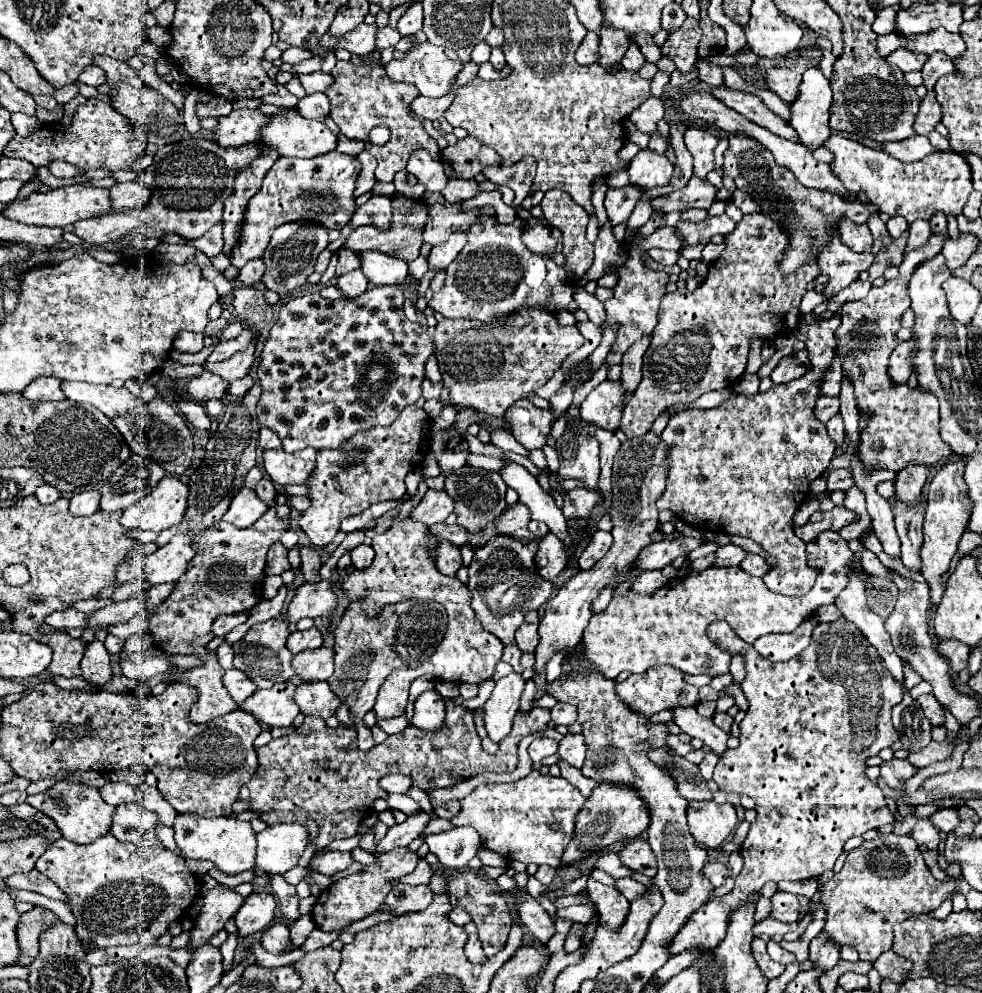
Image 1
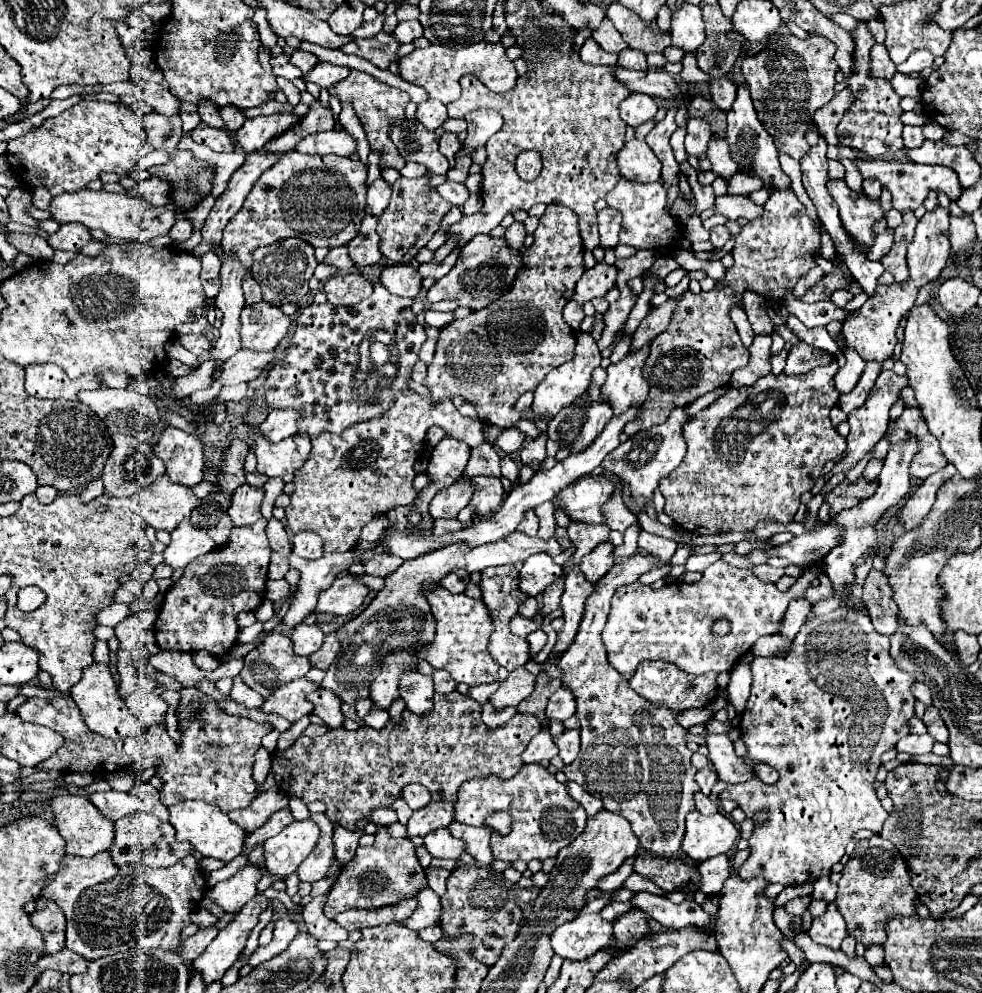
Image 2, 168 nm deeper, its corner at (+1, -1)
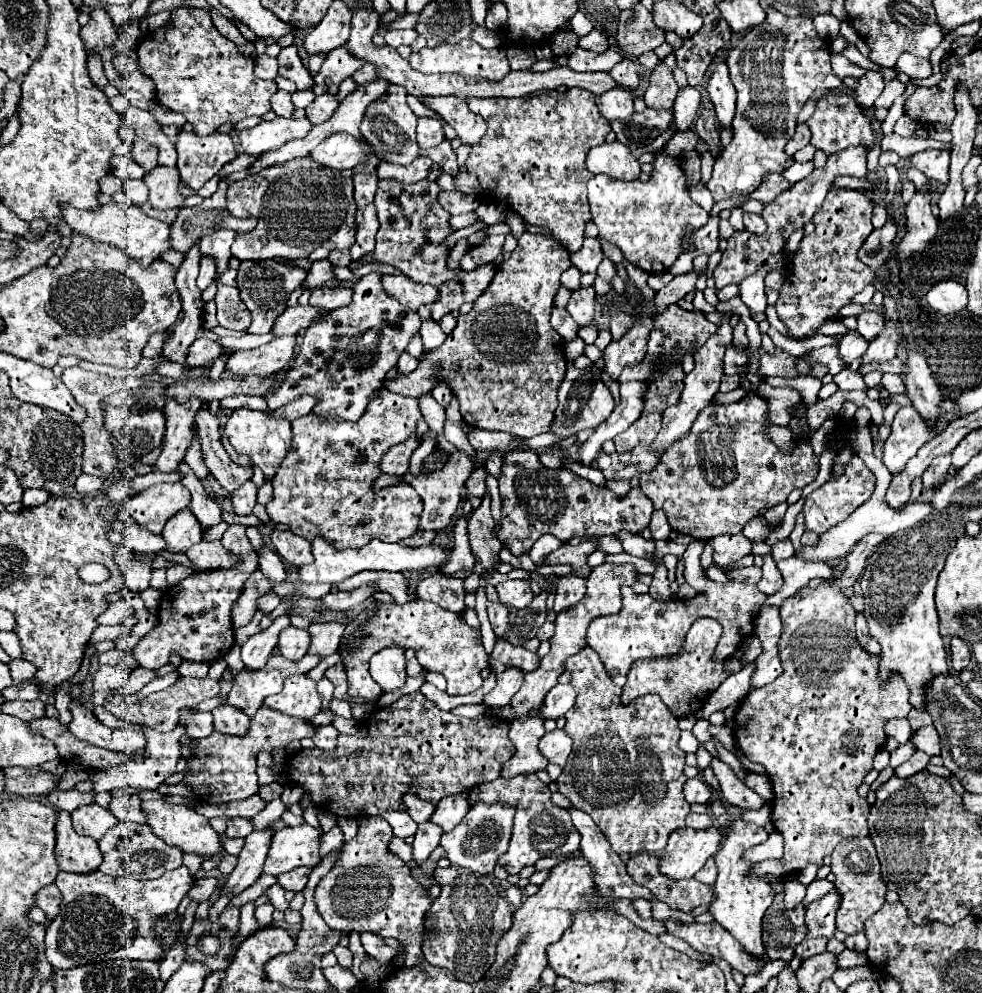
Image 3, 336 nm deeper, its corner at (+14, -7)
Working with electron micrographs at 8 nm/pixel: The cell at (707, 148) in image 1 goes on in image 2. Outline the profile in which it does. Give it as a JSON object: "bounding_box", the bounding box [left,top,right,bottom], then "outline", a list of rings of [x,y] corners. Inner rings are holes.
{"bounding_box":[685,119,711,159],"outline":[[[689,119],[689,123],[687,123],[687,137],[685,137],[687,153],[697,157],[697,159],[705,159],[709,141],[711,141],[709,123],[703,121],[703,119]]]}

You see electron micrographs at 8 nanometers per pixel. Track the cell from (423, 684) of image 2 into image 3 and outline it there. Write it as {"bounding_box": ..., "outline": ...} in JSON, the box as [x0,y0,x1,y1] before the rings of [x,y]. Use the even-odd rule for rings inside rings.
{"bounding_box":[370,645,406,691],"outline":[[[390,645],[370,659],[370,675],[384,689],[394,691],[406,683],[406,659],[400,645]]]}

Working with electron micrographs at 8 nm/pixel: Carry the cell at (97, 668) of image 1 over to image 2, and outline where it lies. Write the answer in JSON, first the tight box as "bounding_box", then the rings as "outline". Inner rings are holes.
{"bounding_box":[71,663,141,739],"outline":[[[93,663],[91,667],[85,667],[81,681],[75,687],[71,687],[71,695],[77,703],[77,707],[81,709],[83,721],[87,723],[87,727],[91,731],[113,737],[113,739],[131,737],[141,731],[139,723],[135,721],[131,711],[127,711],[127,705],[123,703],[123,697],[117,691],[117,683],[113,681],[113,675],[111,675],[107,663]]]}

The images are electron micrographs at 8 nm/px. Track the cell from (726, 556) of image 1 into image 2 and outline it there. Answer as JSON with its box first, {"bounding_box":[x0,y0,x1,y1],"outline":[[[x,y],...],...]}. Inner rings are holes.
{"bounding_box":[743,527,843,567],"outline":[[[817,527],[813,533],[793,537],[789,543],[775,545],[769,551],[755,549],[755,551],[743,555],[743,559],[751,561],[753,565],[761,565],[761,563],[767,563],[767,559],[771,559],[771,557],[781,557],[793,565],[807,567],[815,559],[825,557],[841,539],[843,539],[843,535],[841,535],[839,527]]]}

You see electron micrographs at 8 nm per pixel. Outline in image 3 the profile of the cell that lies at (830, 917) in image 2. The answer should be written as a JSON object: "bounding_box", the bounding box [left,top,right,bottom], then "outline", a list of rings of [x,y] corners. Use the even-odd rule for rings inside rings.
{"bounding_box":[806,889,840,939],"outline":[[[836,889],[828,891],[822,899],[816,899],[806,909],[808,937],[832,939],[836,931],[836,911],[840,907],[840,893]]]}

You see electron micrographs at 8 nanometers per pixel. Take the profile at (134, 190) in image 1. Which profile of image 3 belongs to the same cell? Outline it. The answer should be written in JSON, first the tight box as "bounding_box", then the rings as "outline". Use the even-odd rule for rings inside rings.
{"bounding_box":[144,165,184,211],"outline":[[[158,165],[150,173],[144,175],[144,181],[150,189],[150,205],[158,211],[178,209],[184,203],[184,195],[180,193],[180,173],[178,169]]]}

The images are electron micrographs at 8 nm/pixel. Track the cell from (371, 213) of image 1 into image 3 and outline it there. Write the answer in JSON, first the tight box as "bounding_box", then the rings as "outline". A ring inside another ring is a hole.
{"bounding_box":[352,173,378,207],"outline":[[[356,173],[352,177],[352,181],[354,181],[354,199],[356,199],[356,205],[358,207],[370,205],[374,201],[376,183],[378,183],[376,173]]]}

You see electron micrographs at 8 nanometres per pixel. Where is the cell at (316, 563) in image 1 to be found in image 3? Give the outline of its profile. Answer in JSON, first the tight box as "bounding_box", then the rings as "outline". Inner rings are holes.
{"bounding_box":[272,529,314,567],"outline":[[[274,529],[272,535],[272,545],[276,549],[276,553],[290,565],[295,567],[302,567],[310,561],[314,561],[312,557],[312,547],[310,547],[310,541],[292,533],[292,531],[280,531],[280,529]]]}

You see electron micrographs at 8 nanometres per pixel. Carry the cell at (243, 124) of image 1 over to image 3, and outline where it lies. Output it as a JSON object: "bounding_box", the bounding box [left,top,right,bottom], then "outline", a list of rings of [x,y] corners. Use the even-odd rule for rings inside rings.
{"bounding_box":[240,117,312,155],"outline":[[[276,117],[272,121],[260,121],[252,129],[240,131],[240,145],[244,153],[262,155],[266,151],[282,147],[288,141],[306,137],[310,129],[312,129],[312,123],[308,119]]]}

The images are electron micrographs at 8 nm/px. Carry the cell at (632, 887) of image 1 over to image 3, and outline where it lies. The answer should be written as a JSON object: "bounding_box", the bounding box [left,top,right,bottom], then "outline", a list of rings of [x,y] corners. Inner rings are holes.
{"bounding_box":[666,921,766,977],"outline":[[[668,921],[666,927],[668,933],[688,941],[696,951],[712,957],[722,957],[724,961],[730,963],[732,969],[740,971],[744,977],[760,973],[760,969],[766,965],[764,957],[754,957],[746,953],[746,949],[742,949],[742,945],[738,945],[738,941],[734,941],[734,937],[718,923],[684,925],[676,921]]]}

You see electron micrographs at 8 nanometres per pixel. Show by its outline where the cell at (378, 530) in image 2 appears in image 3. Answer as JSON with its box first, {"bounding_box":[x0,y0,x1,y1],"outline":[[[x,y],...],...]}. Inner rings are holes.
{"bounding_box":[400,531,434,547],"outline":[[[416,531],[412,537],[408,539],[402,539],[400,545],[404,547],[422,547],[422,545],[430,545],[432,539],[434,539],[434,531]]]}

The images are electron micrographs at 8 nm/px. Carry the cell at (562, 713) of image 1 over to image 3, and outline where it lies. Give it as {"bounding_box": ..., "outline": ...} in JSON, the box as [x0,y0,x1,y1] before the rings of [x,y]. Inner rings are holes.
{"bounding_box":[542,685,576,719],"outline":[[[556,685],[544,699],[542,715],[544,719],[556,719],[564,715],[576,701],[576,691],[572,685]]]}

